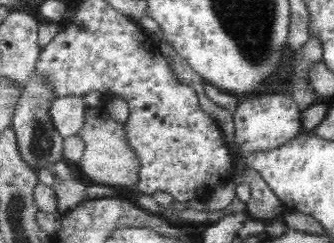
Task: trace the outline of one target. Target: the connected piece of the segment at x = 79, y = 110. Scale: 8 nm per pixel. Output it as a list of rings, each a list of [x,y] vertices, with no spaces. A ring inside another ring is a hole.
[[[58,97],[55,103],[51,104],[50,120],[55,125],[55,130],[65,139],[82,130],[87,109],[90,107],[85,105],[82,97]]]

